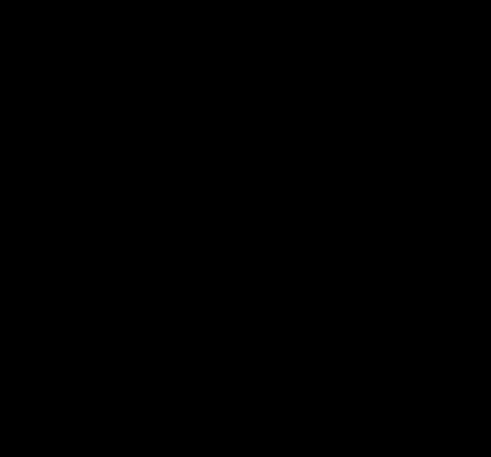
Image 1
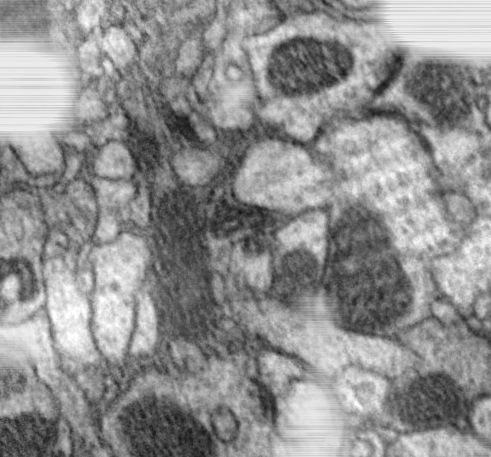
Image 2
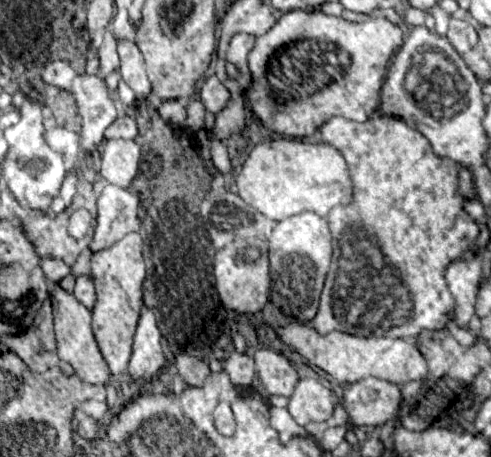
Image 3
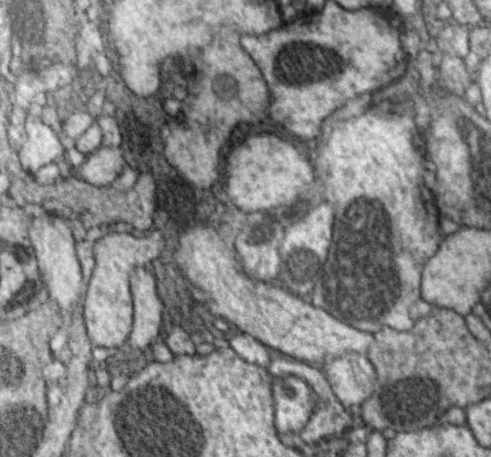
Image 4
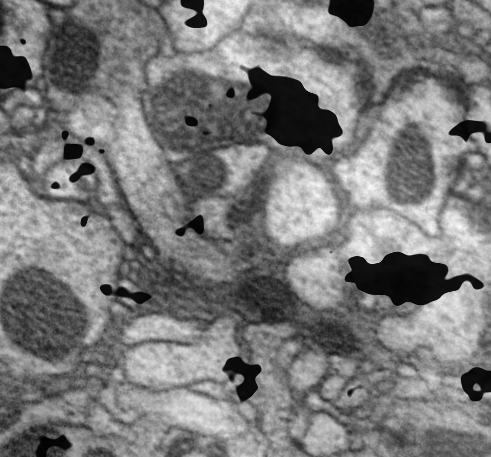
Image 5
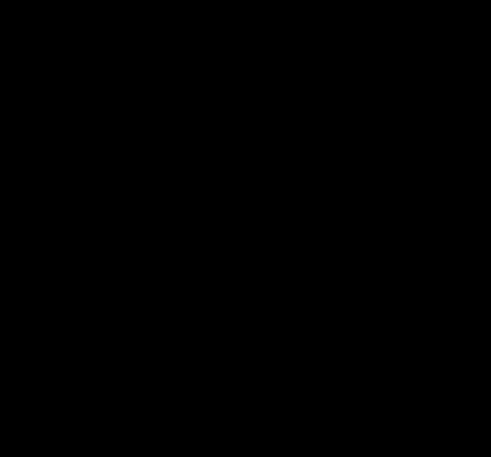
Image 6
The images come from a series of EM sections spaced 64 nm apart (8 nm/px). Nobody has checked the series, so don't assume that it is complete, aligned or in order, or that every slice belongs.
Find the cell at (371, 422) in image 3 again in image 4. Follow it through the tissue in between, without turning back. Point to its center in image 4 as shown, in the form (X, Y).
(352, 376)

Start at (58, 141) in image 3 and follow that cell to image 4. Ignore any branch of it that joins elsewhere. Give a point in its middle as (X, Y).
(88, 144)

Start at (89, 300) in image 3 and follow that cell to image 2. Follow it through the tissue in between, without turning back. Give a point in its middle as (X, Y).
(84, 270)

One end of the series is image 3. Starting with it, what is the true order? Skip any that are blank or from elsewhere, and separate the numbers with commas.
3, 2, 5, 4

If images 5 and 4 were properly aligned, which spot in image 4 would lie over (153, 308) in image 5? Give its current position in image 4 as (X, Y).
(165, 319)

